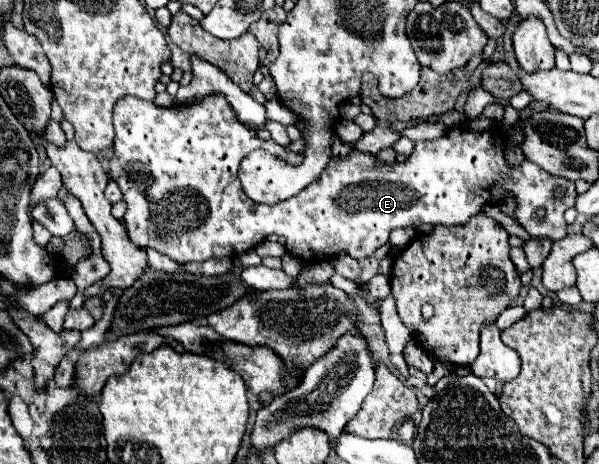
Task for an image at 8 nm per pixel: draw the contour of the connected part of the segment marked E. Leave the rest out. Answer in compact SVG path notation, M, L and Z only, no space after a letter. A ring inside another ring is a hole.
M209 94L199 102L175 104L171 108L159 108L153 102L143 102L137 98L123 98L115 104L113 124L115 144L113 158L109 162L109 176L119 184L123 200L127 202L127 212L123 216L127 234L135 246L151 246L179 264L239 256L255 248L271 234L285 236L287 252L303 264L317 264L341 252L349 254L355 260L363 260L369 258L379 246L389 242L389 234L393 228L415 228L419 224L465 224L481 210L483 204L497 204L499 198L509 190L515 194L517 200L517 222L531 236L547 236L551 240L559 240L565 236L567 230L563 212L575 204L577 196L573 182L551 176L533 162L523 160L515 168L507 166L503 158L505 142L499 132L495 144L491 130L473 134L463 128L449 128L437 140L415 142L411 156L403 164L387 164L381 162L377 156L359 150L353 150L345 158L331 156L327 168L315 182L311 182L293 198L267 206L255 204L243 192L237 176L241 160L257 148L277 150L279 158L295 158L295 152L287 152L275 142L263 142L253 130L239 124L235 110L231 108L231 104L227 104L227 98L223 94ZM555 188L563 188L565 194L557 198ZM539 210L545 210L543 218L537 216Z

